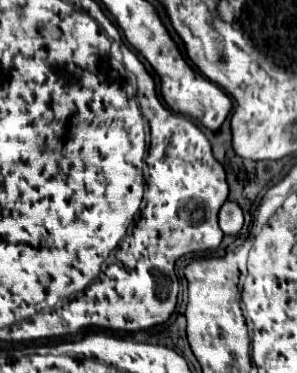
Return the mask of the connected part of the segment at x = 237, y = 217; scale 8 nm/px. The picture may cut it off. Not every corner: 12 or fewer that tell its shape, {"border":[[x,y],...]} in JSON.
{"border":[[229,200],[221,206],[219,226],[225,234],[243,228],[243,210]]}

